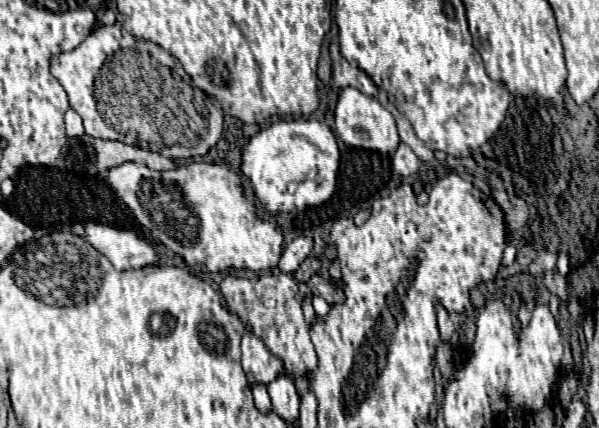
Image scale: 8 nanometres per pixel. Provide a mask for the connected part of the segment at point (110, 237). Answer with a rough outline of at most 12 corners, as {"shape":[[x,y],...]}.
{"shape":[[85,223],[85,241],[115,269],[157,265],[155,249],[133,231]]}

